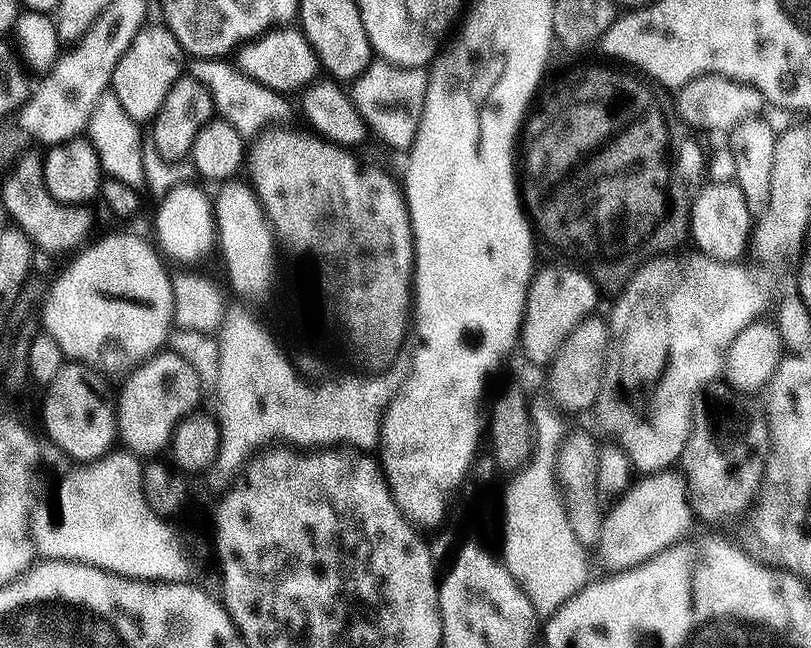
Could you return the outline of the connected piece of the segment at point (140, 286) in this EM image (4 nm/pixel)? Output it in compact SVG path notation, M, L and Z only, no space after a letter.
M108 228L105 232L93 231L80 244L71 250L68 261L60 268L60 273L54 276L52 280L52 293L48 297L48 332L60 339L62 346L66 346L69 357L73 361L90 364L93 368L100 372L105 372L117 382L127 381L128 377L146 358L150 358L156 352L163 352L169 347L172 332L176 329L175 314L174 314L174 291L171 286L171 276L169 265L166 263L165 257L153 245L148 245L142 237L136 232L123 232L120 228Z

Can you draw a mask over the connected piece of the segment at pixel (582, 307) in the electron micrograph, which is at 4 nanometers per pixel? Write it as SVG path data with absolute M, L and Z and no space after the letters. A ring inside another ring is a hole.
M548 264L531 273L528 282L528 313L524 346L529 357L546 362L554 354L556 347L576 323L593 311L596 292L592 289L593 281L583 271L572 266ZM568 267L568 268L563 268ZM576 271L576 272L575 272Z

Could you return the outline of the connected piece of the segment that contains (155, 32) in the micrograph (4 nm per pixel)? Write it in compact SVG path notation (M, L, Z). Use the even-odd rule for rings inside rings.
M152 18L138 22L130 38L122 42L122 50L118 50L119 60L113 70L110 86L115 90L115 96L126 110L127 116L138 124L147 123L164 91L167 91L167 87L182 74L182 68L176 64L176 55L182 52L181 45L173 29L165 24Z

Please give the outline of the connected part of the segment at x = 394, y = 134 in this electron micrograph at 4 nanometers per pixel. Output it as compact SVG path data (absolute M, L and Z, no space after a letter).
M372 60L351 81L348 93L360 116L373 128L377 139L402 152L411 141L413 118L422 102L426 70L401 68L387 61Z

